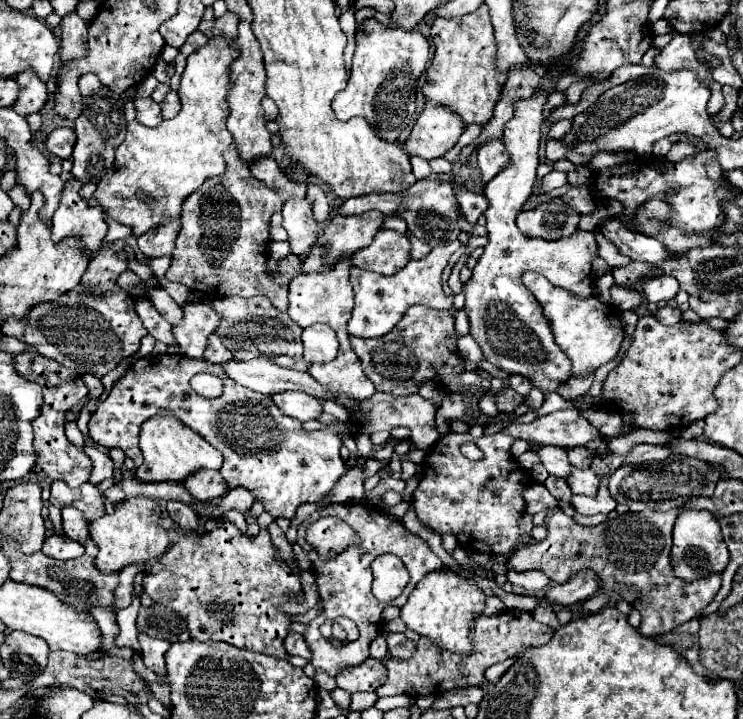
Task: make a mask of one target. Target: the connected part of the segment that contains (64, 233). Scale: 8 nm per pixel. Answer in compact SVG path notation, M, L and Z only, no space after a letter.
M74 179L66 181L60 207L52 217L52 241L60 243L66 237L78 237L84 249L94 257L102 247L108 225L104 221L104 211L100 211L100 207L90 207L78 195L80 187L82 185Z

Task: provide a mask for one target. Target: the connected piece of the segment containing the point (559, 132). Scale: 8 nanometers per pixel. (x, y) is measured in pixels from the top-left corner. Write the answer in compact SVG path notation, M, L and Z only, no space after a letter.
M562 119L562 121L556 121L556 123L550 127L548 137L550 137L550 139L562 139L562 137L564 137L570 129L572 129L572 119Z

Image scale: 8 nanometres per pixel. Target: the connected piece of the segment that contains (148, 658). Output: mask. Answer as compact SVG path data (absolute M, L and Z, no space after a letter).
M138 635L140 647L142 647L142 661L148 669L152 669L158 677L166 675L166 663L164 663L164 653L168 651L170 643L164 639L152 639L146 635Z

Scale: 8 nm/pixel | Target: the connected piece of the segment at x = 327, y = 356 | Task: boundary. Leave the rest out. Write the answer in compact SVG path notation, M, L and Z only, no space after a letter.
M310 325L302 333L304 341L304 361L326 363L336 357L338 341L328 325Z

